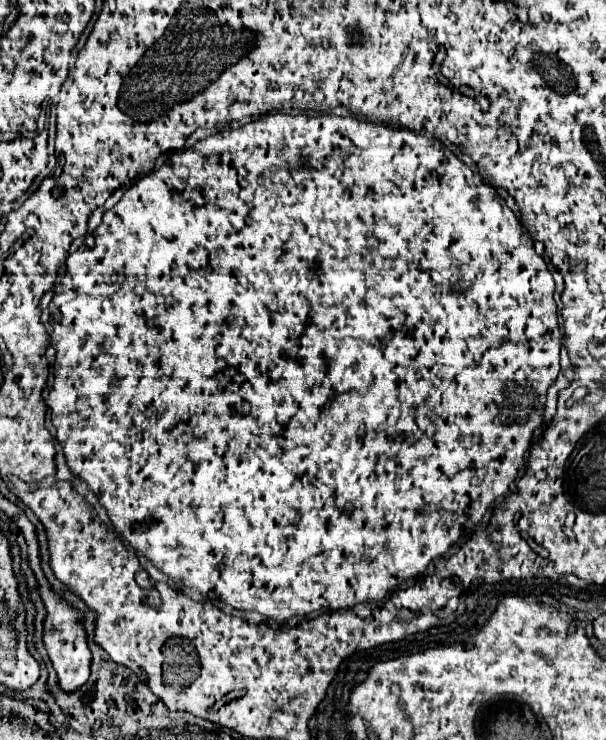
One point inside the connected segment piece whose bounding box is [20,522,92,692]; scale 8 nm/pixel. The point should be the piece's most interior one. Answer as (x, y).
(64, 638)

